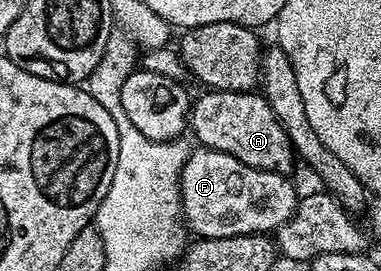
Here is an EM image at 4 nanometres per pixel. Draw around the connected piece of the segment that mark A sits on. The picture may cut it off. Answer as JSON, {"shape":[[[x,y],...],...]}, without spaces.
{"shape":[[[205,89],[200,99],[190,106],[190,130],[196,133],[201,147],[226,152],[242,164],[275,174],[291,175],[294,149],[290,136],[274,116],[274,108],[265,100],[263,93],[246,91],[222,91]]]}

